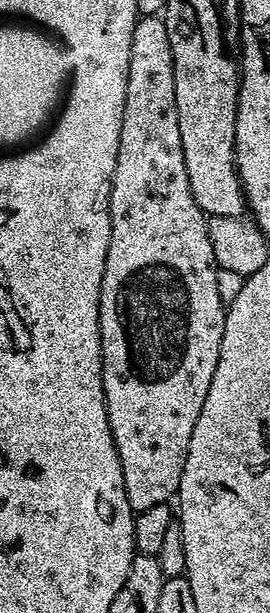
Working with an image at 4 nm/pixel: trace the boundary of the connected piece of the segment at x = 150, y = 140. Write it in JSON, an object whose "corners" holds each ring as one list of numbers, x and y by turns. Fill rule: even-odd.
{"corners":[[140,16,136,19,134,36,130,40,130,68,128,69,128,79,126,80,126,104,122,112,122,136,118,140,118,160,114,168,112,177,112,191,110,192,110,220,112,221,112,231,110,232,110,248,106,256,106,268,102,276,102,288,100,289,100,343,102,344,102,384,104,385,104,399,106,400,106,412,110,420,110,432,114,436,114,444,118,452,118,460,122,464,122,480,126,488,126,500,134,512,154,508,154,504,163,502,171,503,177,497,182,472,186,464,186,456,190,448,190,436,194,436,194,424,198,424,198,416,202,412,202,404,206,404,206,392,210,392,210,380,214,380,214,368,218,368,218,352,222,348,222,332,224,331,224,316,226,313,226,304,218,296,218,280,216,279,216,261,214,252,210,248,208,239,208,223,204,211,194,204,194,196,190,192,189,181,186,180,186,166,182,156,182,136,178,132,178,108,176,107,176,97,174,96,174,64,172,63,172,53,170,52,170,36,166,36,166,24,163,17,160,16]]}

